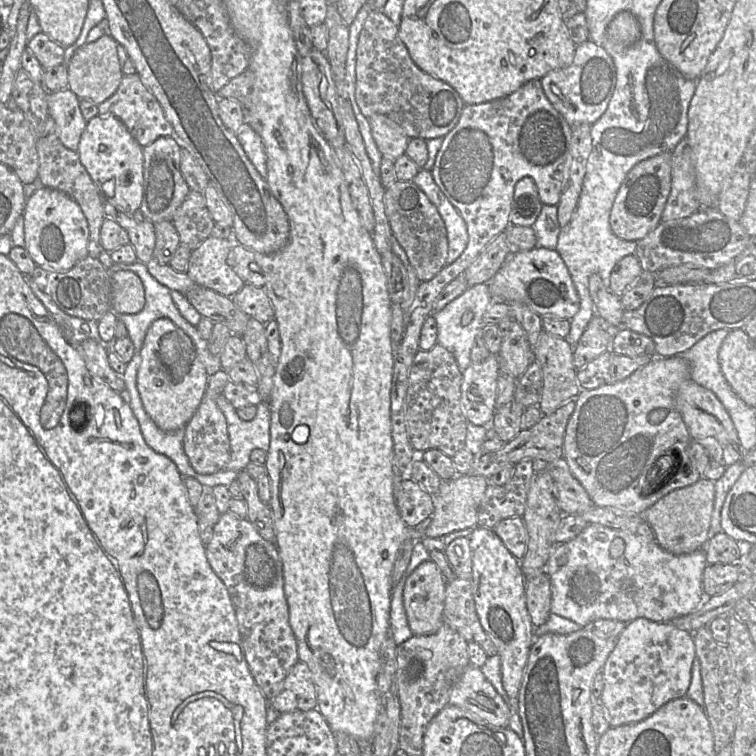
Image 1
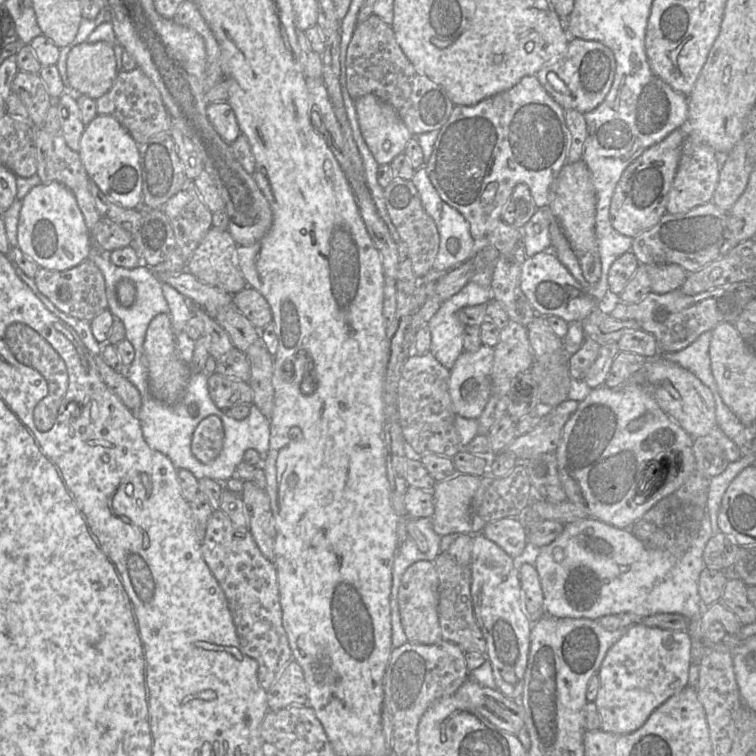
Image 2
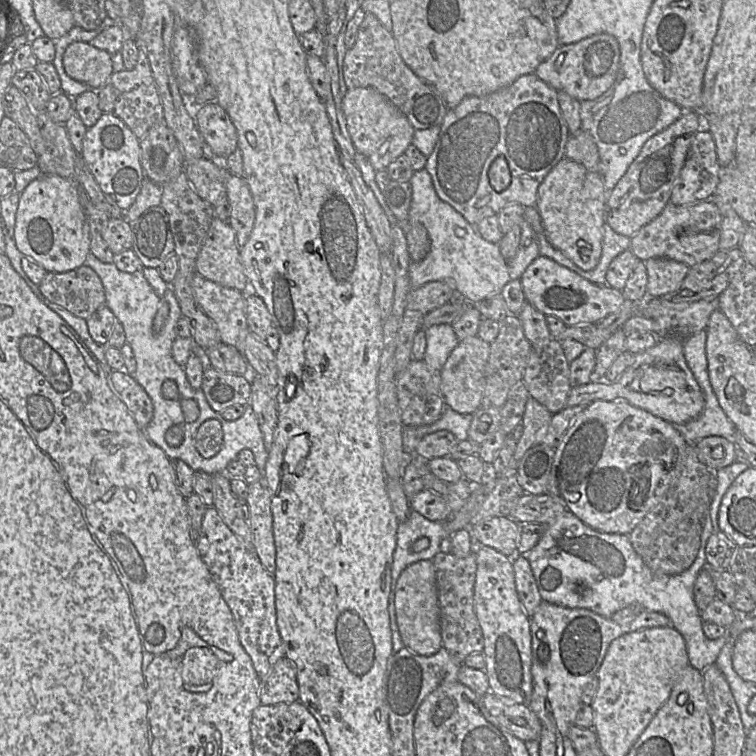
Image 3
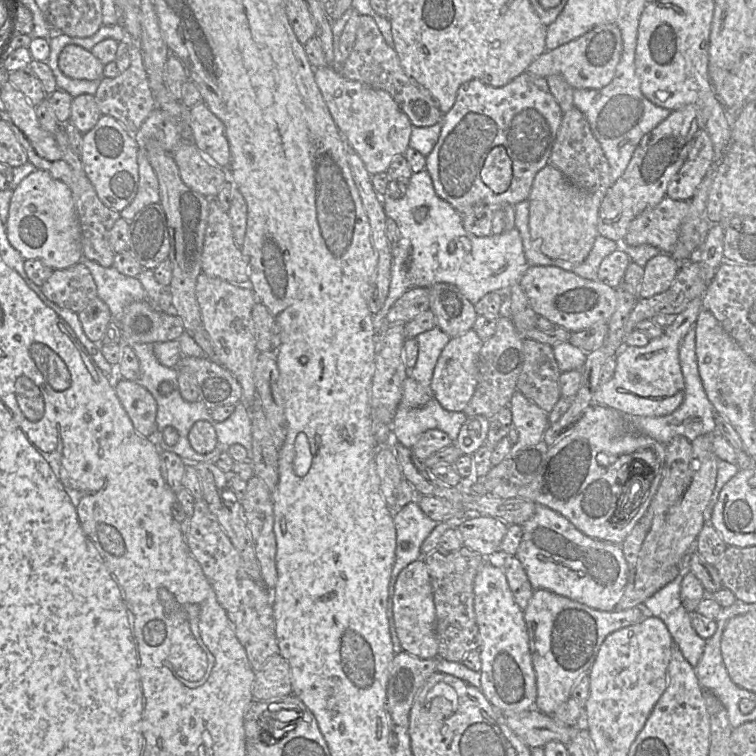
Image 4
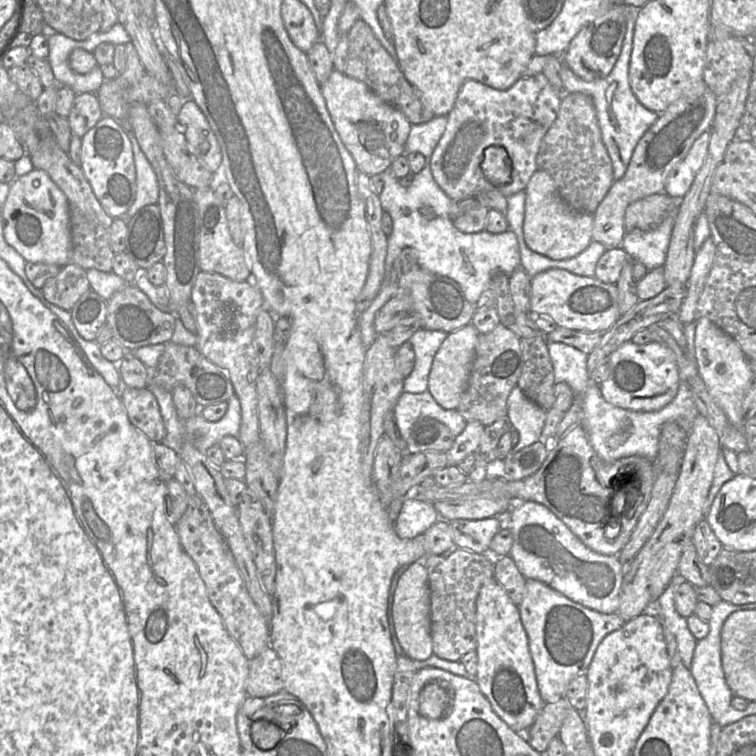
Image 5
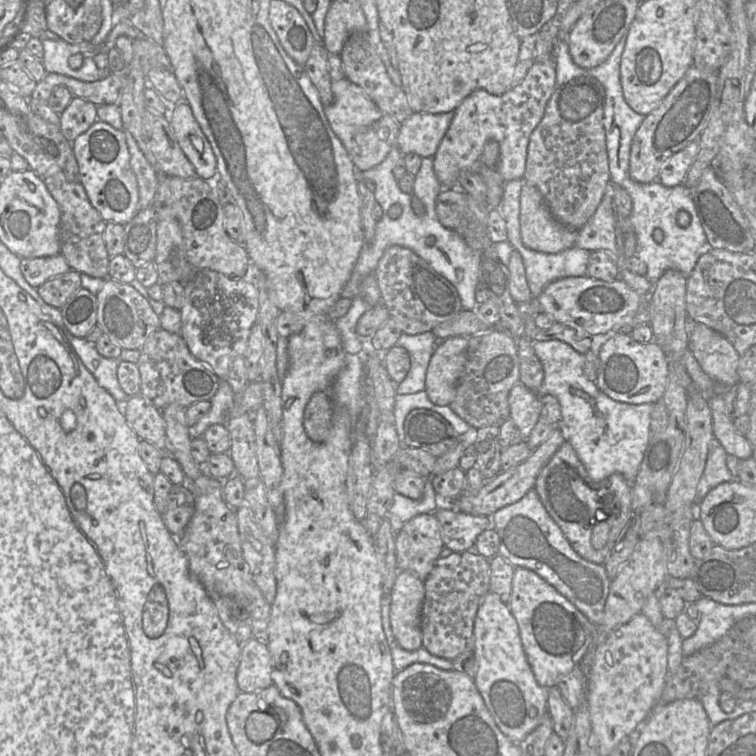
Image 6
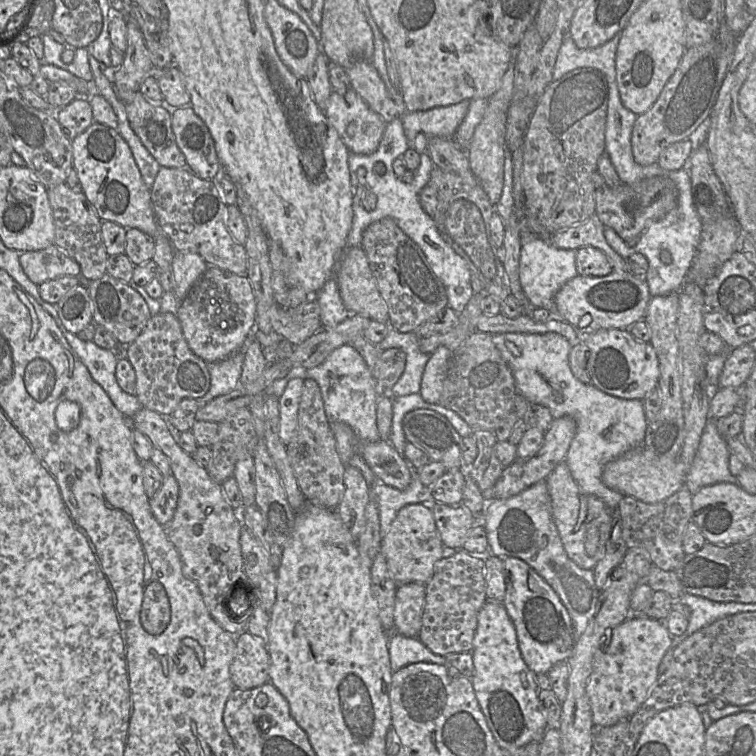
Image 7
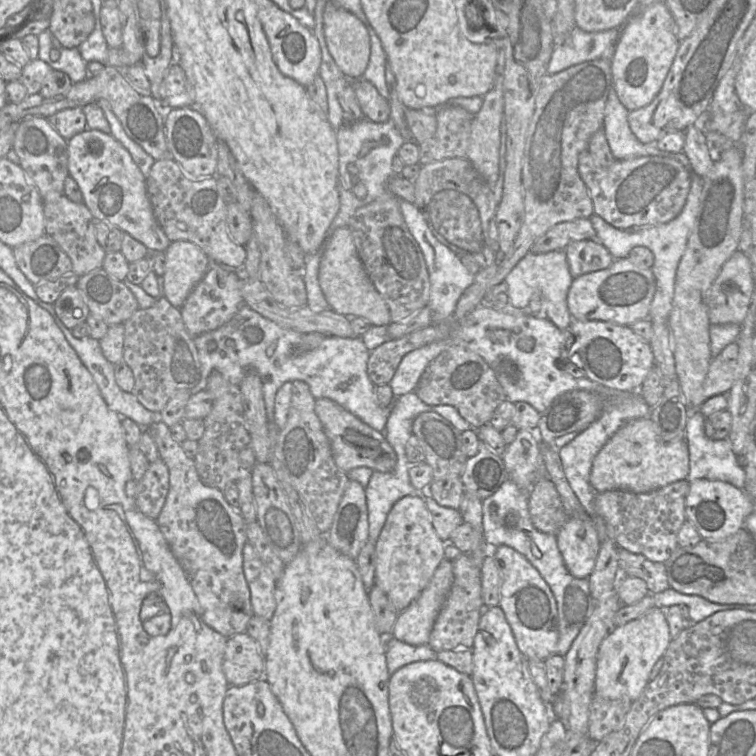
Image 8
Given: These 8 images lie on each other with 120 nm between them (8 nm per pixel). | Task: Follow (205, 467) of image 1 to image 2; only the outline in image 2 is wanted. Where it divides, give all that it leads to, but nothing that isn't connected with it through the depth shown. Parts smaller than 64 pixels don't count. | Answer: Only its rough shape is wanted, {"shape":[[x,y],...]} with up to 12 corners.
{"shape":[[217,415],[204,418],[191,450],[202,463],[220,454],[224,427]]}

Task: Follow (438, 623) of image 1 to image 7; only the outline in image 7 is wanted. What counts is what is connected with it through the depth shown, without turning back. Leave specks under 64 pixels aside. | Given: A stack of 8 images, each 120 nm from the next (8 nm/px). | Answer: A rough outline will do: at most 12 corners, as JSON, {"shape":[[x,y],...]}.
{"shape":[[397,586],[394,629],[408,638],[422,626],[426,587]]}

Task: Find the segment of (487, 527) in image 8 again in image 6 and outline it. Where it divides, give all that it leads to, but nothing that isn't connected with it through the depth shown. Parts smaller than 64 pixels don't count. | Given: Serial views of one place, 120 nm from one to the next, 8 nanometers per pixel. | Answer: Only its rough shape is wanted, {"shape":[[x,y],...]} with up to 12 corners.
{"shape":[[535,489],[493,514],[498,554],[600,625],[611,580]]}

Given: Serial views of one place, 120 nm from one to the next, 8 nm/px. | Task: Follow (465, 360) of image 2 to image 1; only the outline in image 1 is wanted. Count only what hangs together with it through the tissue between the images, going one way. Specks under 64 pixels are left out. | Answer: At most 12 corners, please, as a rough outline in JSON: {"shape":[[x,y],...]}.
{"shape":[[498,356],[463,371],[468,422],[489,426],[496,412]]}

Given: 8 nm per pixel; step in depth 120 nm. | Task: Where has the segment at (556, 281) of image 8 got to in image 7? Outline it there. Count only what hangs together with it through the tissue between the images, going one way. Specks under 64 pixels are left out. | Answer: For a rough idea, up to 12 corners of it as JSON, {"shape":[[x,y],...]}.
{"shape":[[526,230],[519,278],[534,308],[559,317],[554,298],[578,275],[577,249]]}

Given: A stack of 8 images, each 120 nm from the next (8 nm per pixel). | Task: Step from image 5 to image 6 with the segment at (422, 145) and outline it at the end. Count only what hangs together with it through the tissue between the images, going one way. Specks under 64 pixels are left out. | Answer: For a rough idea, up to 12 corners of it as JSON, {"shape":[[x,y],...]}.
{"shape":[[413,112],[401,122],[403,155],[433,157],[453,119]]}

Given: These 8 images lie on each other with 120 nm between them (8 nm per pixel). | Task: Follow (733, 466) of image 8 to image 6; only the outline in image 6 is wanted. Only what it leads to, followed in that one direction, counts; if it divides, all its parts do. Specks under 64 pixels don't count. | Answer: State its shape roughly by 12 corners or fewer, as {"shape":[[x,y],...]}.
{"shape":[[714,436],[697,486],[699,505],[719,484],[735,479],[727,467],[728,453]]}

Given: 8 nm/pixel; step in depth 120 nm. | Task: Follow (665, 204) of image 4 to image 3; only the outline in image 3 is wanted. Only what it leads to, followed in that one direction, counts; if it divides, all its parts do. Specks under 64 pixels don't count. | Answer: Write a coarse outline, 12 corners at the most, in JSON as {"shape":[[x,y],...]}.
{"shape":[[710,200],[669,202],[630,238],[640,261],[692,267],[719,251]]}

